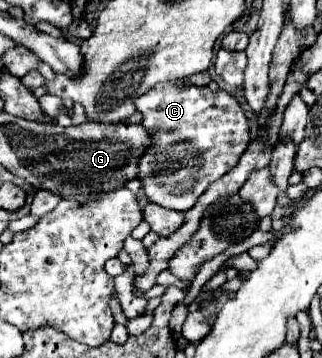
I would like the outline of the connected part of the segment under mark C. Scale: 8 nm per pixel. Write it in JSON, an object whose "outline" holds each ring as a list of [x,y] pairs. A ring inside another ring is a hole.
{"outline":[[[174,80],[138,96],[134,104],[144,114],[142,126],[154,140],[150,150],[140,158],[140,178],[144,180],[152,176],[150,202],[156,202],[170,210],[188,210],[194,206],[198,196],[212,182],[216,182],[222,174],[238,164],[242,152],[250,142],[250,126],[244,110],[240,108],[238,100],[224,90],[212,92],[208,86],[182,86],[182,80]]]}

